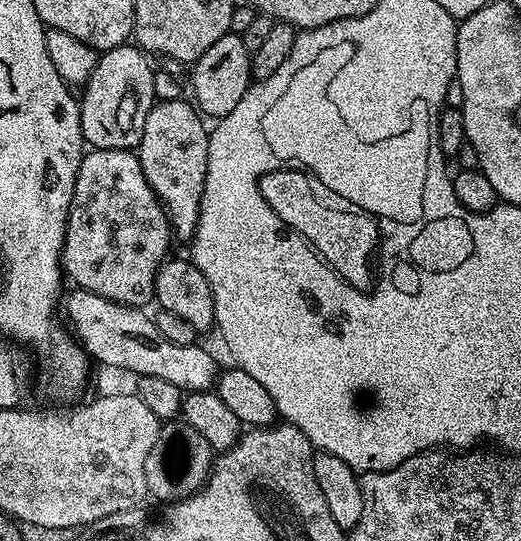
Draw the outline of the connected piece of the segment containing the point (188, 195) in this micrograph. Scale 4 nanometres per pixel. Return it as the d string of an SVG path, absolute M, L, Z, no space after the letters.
M188 99L157 100L153 108L147 114L147 122L143 122L143 138L135 151L137 160L143 166L143 174L155 190L155 194L161 200L165 213L169 216L169 227L173 229L173 235L179 241L192 241L197 223L201 217L201 199L205 189L207 178L207 150L209 149L210 129L205 128L206 121L200 111Z

